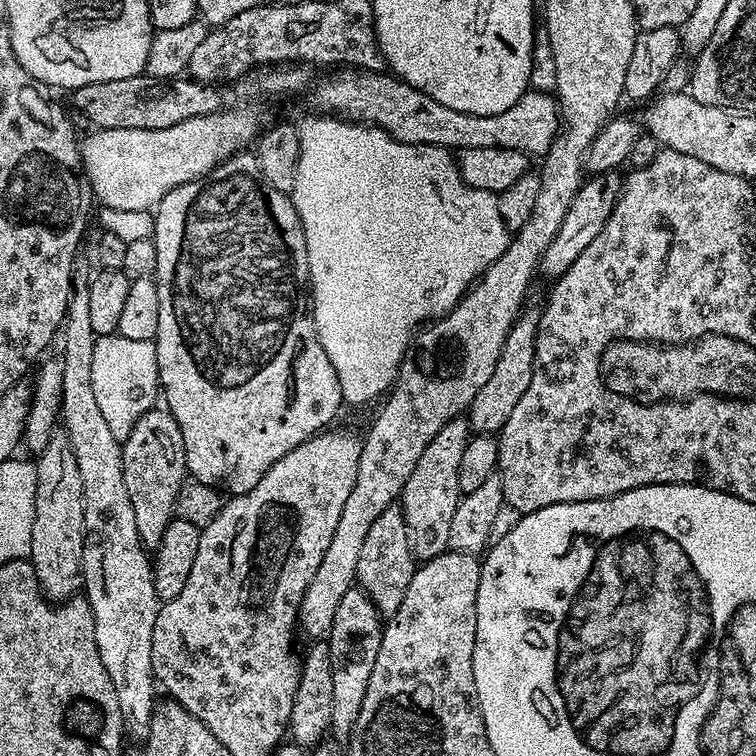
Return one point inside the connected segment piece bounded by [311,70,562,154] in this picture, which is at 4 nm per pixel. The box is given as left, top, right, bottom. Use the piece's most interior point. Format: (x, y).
(380, 99)

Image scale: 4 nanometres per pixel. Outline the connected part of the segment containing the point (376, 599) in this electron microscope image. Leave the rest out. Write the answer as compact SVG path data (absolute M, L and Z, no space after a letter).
M396 506L382 510L366 533L356 571L356 584L372 599L381 617L393 616L398 606L402 606L402 598L406 598L406 589L410 587L410 578L414 578L417 567L404 513Z

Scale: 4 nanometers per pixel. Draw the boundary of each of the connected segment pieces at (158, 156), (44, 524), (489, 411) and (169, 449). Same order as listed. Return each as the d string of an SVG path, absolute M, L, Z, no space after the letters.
M229 106L214 114L186 118L186 122L166 126L166 130L102 128L85 135L82 171L93 197L103 207L114 210L155 209L170 190L206 175L228 157L245 151L259 137L260 116L252 108Z
M64 434L52 436L35 465L35 516L28 558L44 595L54 602L63 602L77 595L84 585L85 495L82 474L72 443Z
M525 307L512 323L510 334L506 334L506 342L502 346L502 354L498 358L498 366L494 366L494 374L490 374L486 386L482 386L478 394L474 394L474 402L468 407L466 419L473 433L498 434L502 426L506 426L506 418L510 418L514 406L518 406L522 394L526 394L526 389L530 386L530 378L534 374L534 350L540 313L539 307Z
M157 406L142 414L138 422L123 440L122 478L126 478L126 490L130 494L130 506L134 506L134 522L138 525L138 536L145 548L155 550L162 542L162 534L166 534L166 526L174 519L176 499L182 482L188 476L186 462L186 446L182 442L182 430L178 430L178 422L167 407Z

